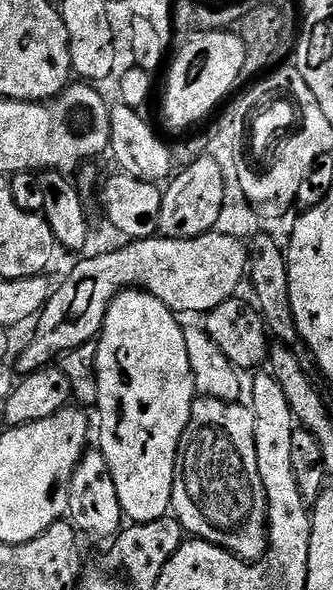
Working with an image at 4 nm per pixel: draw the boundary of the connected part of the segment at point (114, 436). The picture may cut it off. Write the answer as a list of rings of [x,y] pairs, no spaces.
[[[128,288],[111,301],[94,347],[95,382],[99,385],[97,448],[113,472],[117,500],[132,523],[169,514],[179,441],[197,397],[184,327],[178,321],[175,311],[161,304],[157,296]]]

